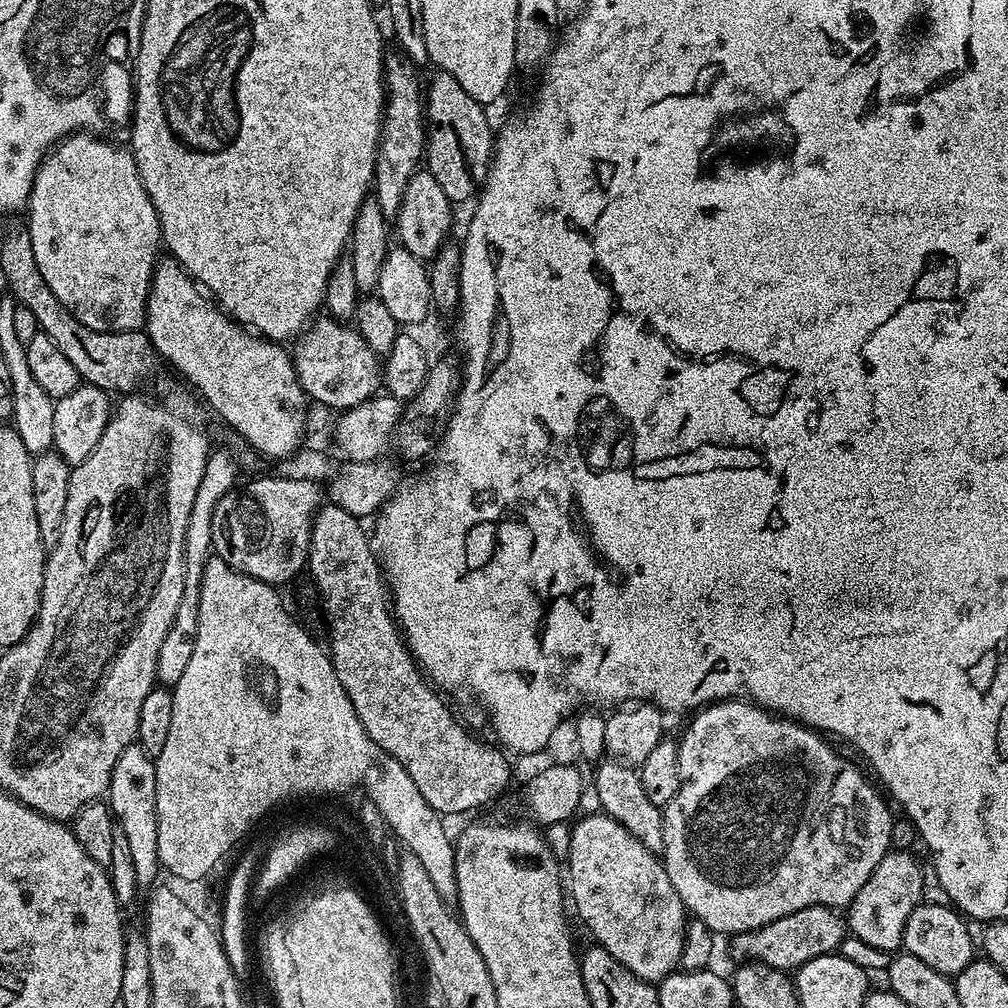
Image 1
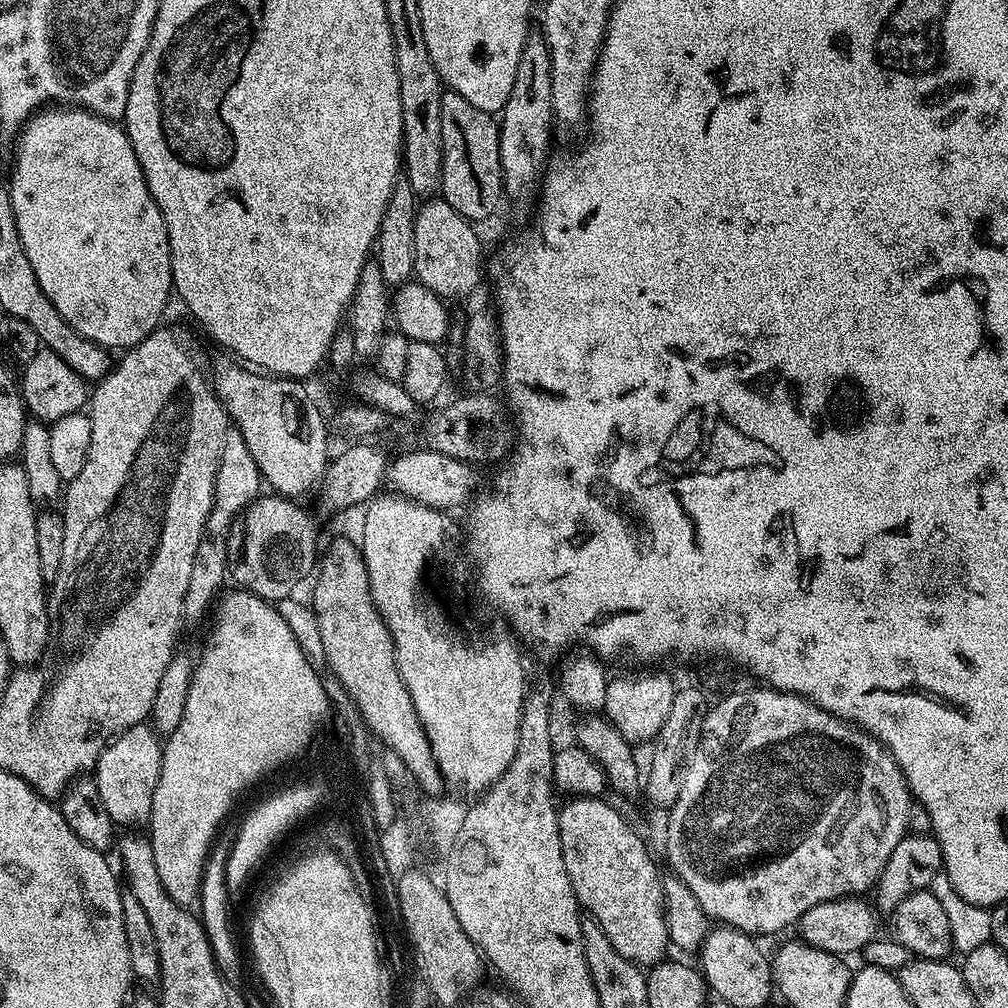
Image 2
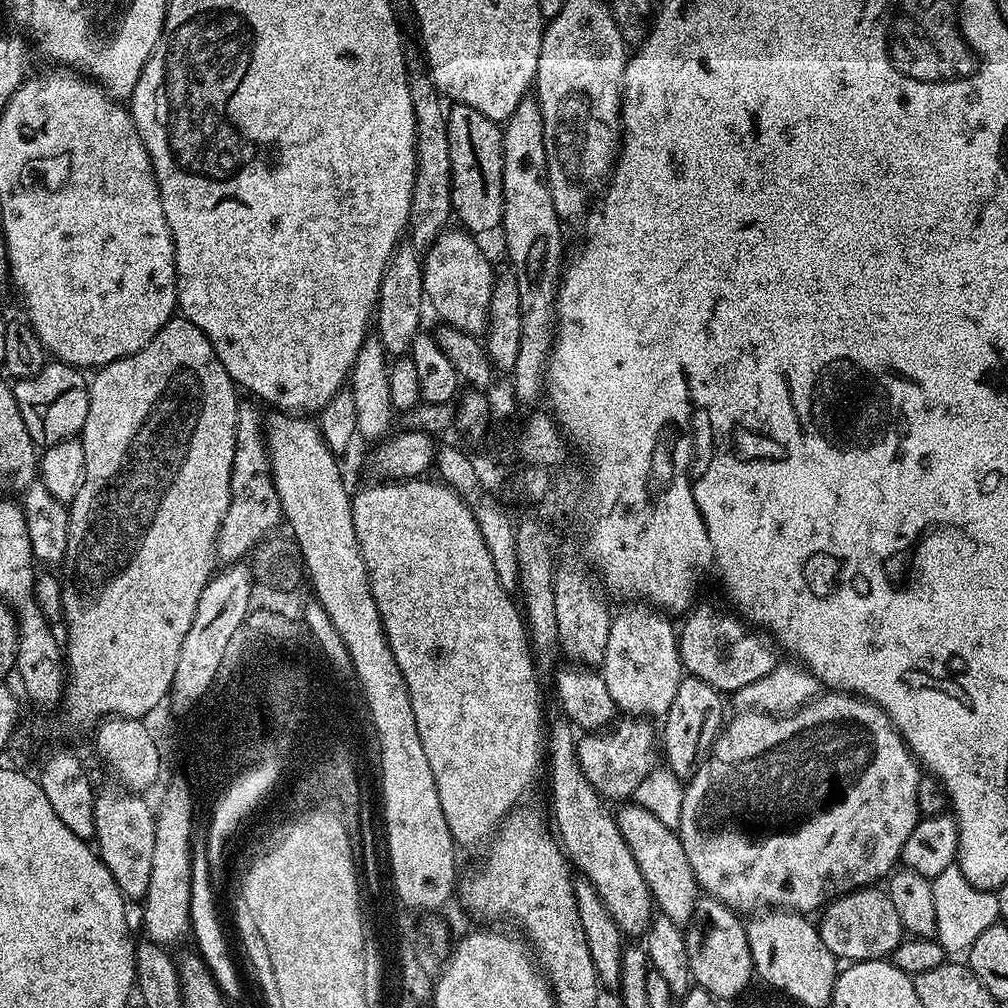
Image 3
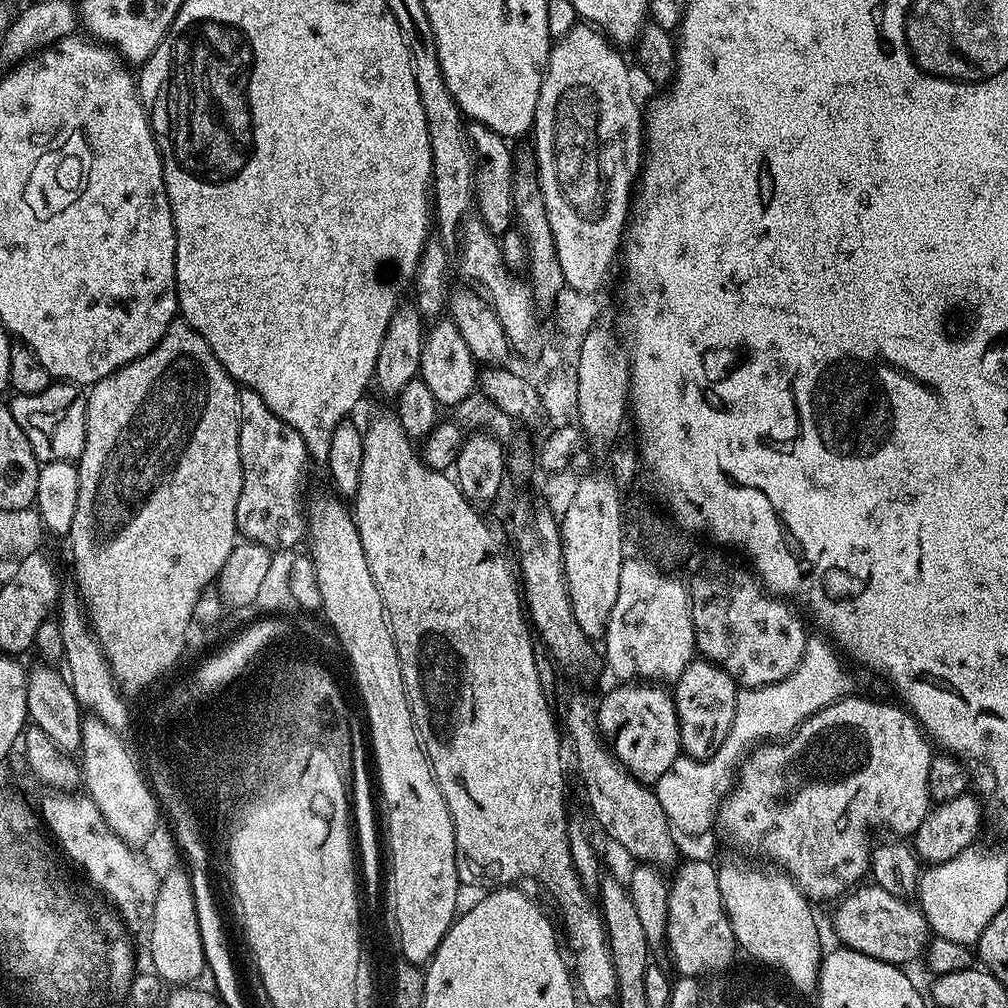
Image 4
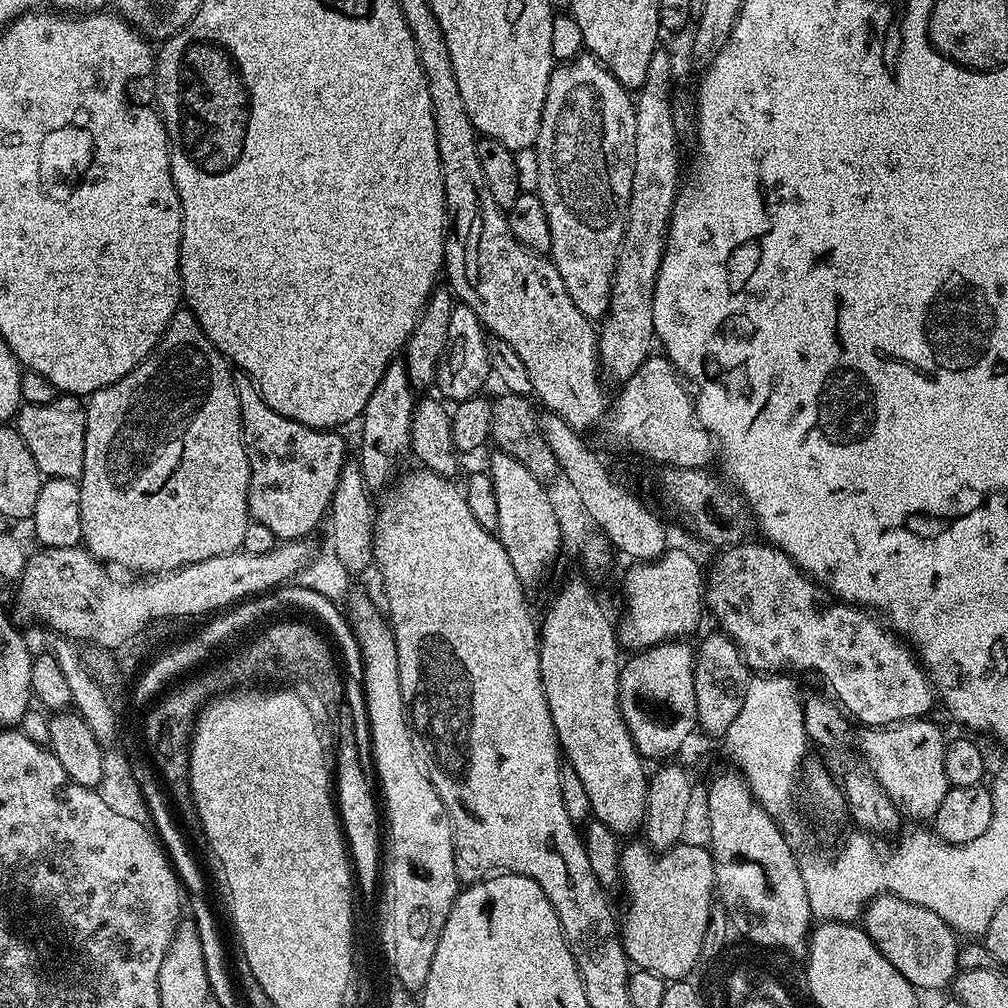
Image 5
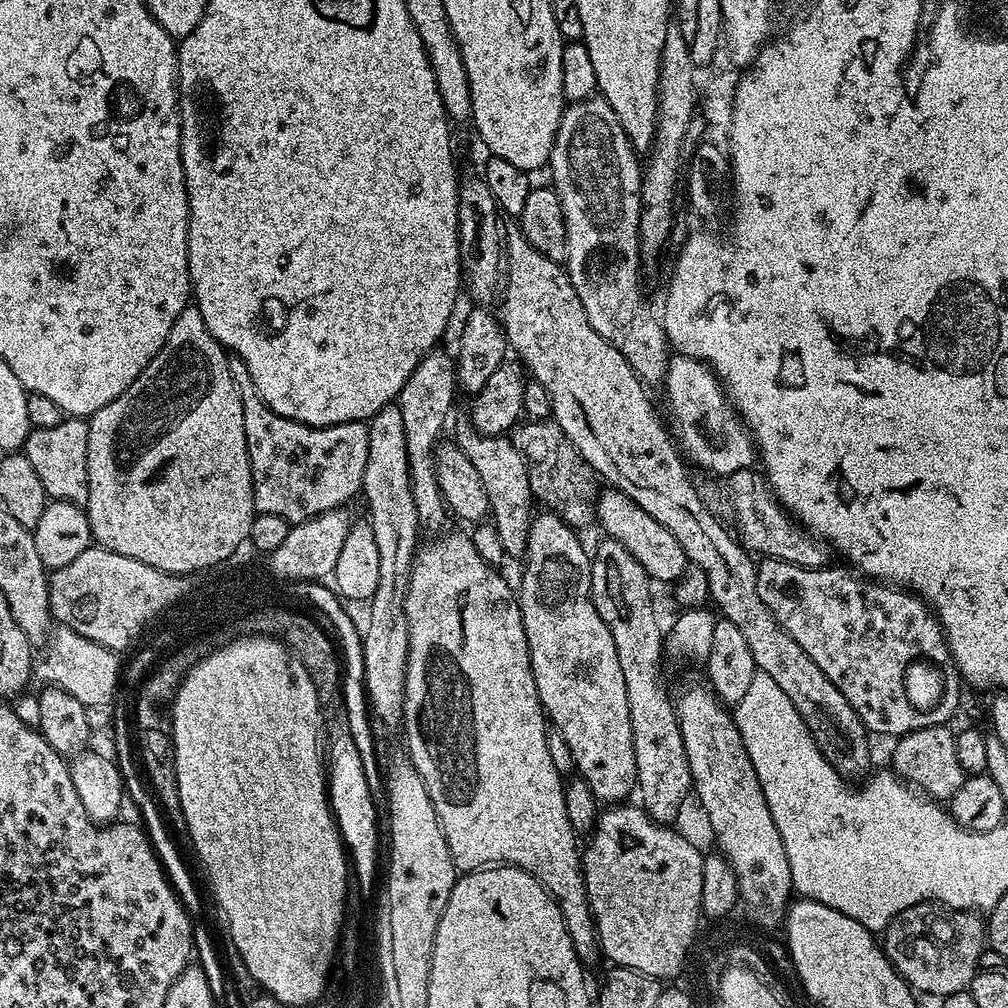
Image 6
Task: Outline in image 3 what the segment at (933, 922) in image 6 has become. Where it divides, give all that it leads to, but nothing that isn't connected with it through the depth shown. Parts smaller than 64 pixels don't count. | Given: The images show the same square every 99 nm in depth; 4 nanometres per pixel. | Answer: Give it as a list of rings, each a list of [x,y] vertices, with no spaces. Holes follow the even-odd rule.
[[[869,886],[857,888],[839,896],[819,913],[818,927],[826,950],[834,954],[840,962],[859,962],[861,960],[882,960],[891,957],[892,951],[905,939],[906,933],[894,910],[894,902],[887,891]]]

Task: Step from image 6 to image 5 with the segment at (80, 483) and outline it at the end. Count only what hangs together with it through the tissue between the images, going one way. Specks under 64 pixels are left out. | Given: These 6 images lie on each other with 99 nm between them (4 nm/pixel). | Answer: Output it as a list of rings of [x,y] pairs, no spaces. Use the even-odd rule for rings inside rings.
[[[71,394],[61,395],[46,406],[24,404],[14,417],[14,427],[26,442],[41,477],[79,481],[84,469],[85,405]]]

